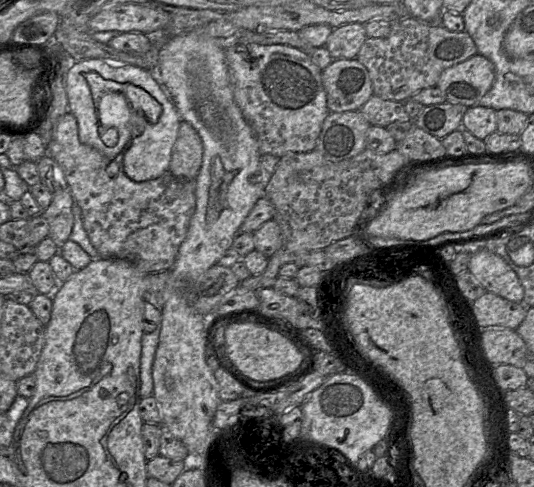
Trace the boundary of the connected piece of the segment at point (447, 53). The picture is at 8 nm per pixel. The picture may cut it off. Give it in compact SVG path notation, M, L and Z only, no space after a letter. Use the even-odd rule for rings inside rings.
M405 16L392 22L392 29L385 37L367 37L362 44L357 59L368 70L372 81L373 94L384 99L405 102L418 91L437 86L442 72L478 53L476 45L466 31L454 32L440 22L423 22L412 16Z

